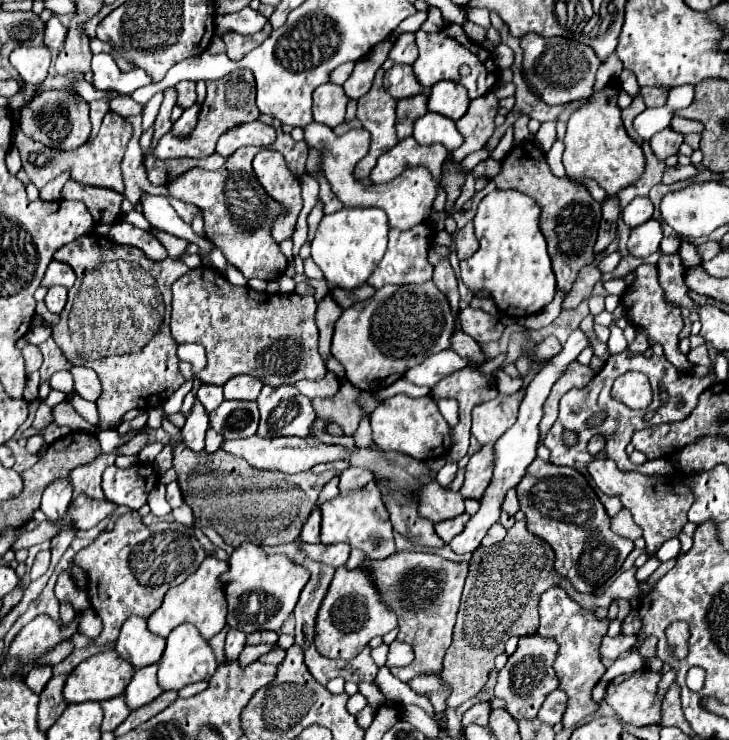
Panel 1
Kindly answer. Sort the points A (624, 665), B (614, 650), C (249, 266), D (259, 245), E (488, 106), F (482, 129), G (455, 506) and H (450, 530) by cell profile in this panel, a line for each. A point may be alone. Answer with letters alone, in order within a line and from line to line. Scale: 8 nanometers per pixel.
A
B
C D
E F
G
H

